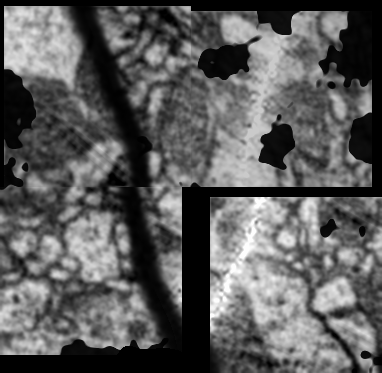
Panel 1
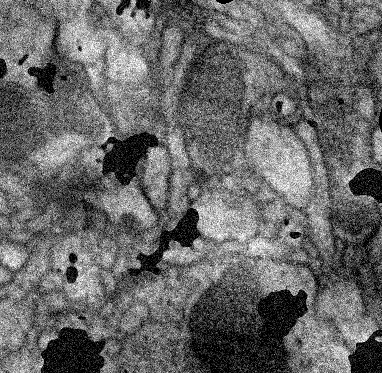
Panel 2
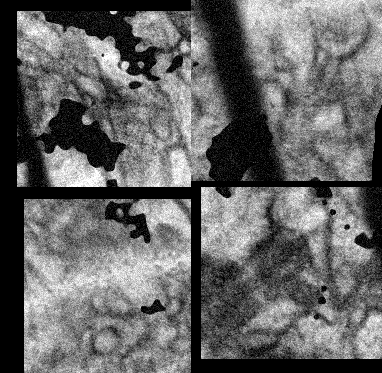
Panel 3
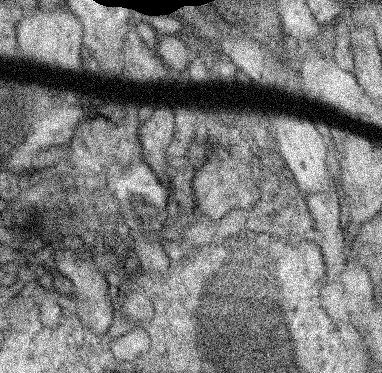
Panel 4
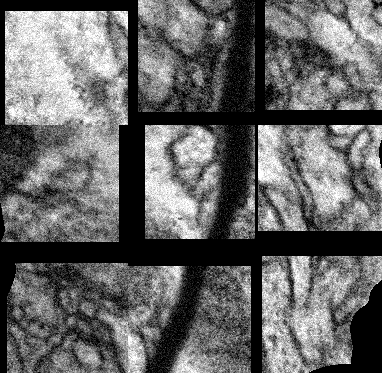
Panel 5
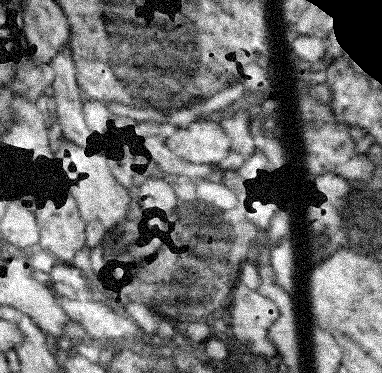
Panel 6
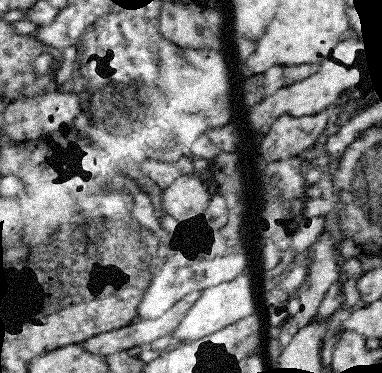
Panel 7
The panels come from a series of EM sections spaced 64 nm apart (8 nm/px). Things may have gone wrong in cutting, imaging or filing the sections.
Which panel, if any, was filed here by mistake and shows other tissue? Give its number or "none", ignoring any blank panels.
none

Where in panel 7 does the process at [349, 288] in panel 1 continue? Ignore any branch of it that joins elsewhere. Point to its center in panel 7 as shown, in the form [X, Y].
[69, 366]

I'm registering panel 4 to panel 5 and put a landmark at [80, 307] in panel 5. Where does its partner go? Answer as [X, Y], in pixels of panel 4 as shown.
[42, 257]

